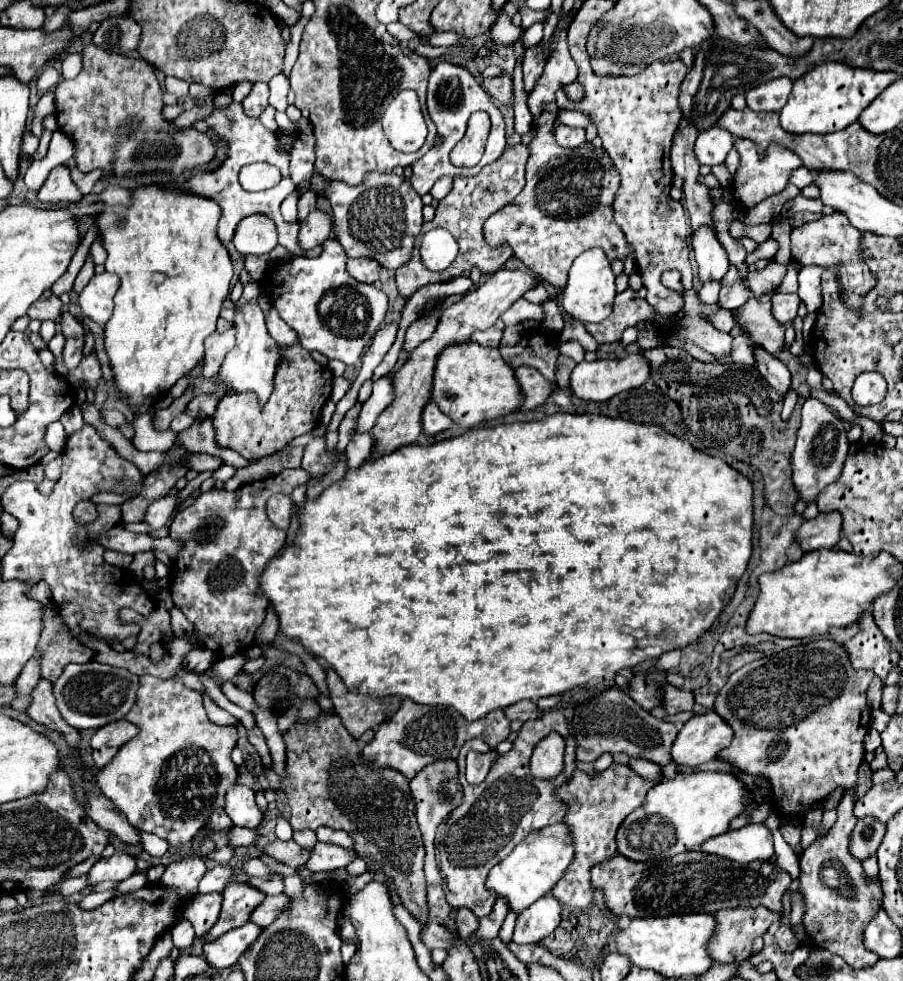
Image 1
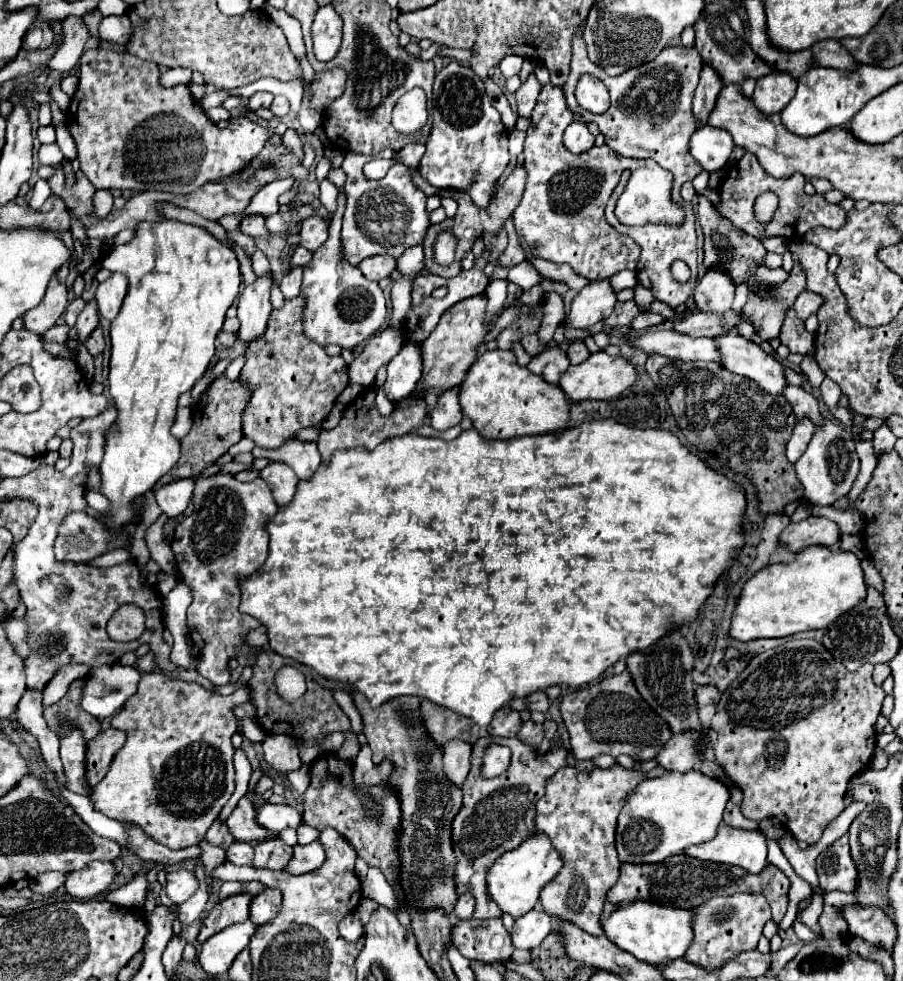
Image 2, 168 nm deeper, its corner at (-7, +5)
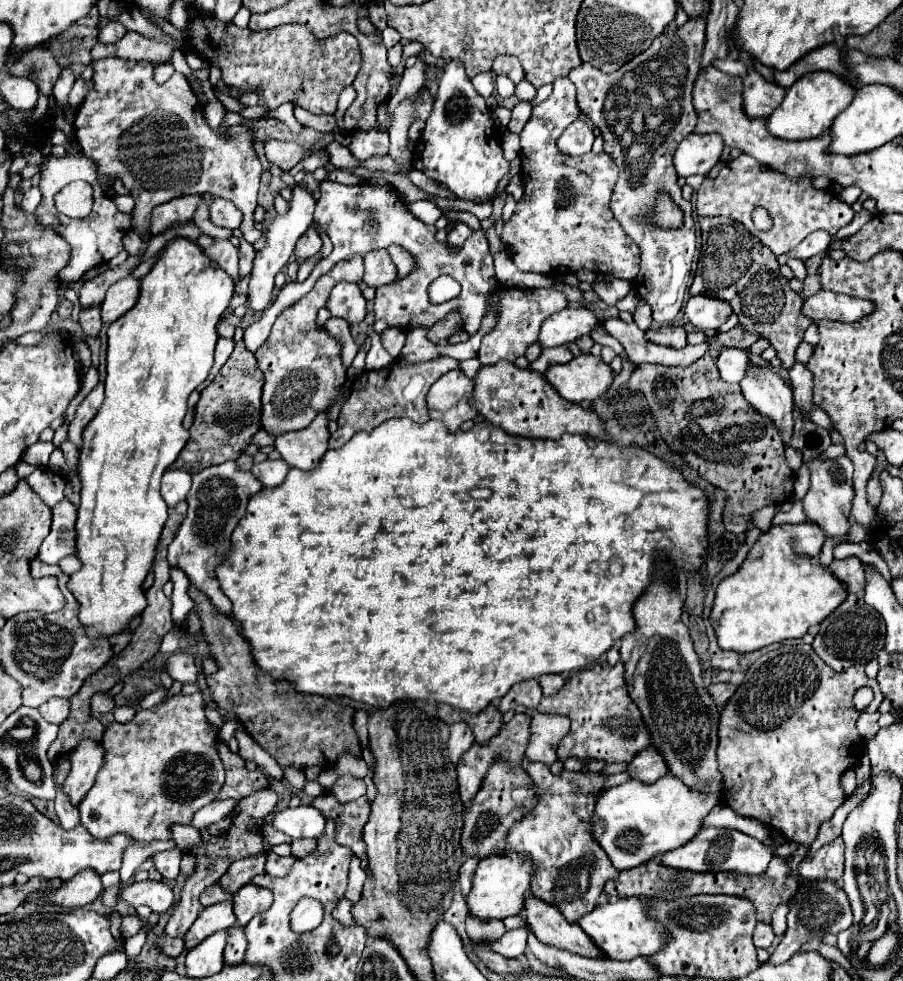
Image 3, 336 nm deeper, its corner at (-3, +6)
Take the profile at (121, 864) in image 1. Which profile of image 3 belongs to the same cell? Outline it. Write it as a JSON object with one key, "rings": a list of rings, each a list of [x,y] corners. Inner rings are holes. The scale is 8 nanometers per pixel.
{"rings":[[[85,868],[83,872],[77,872],[71,880],[63,882],[53,892],[49,902],[73,910],[73,908],[81,908],[81,906],[93,902],[101,892],[103,892],[101,876],[97,872],[91,872],[89,868]]]}

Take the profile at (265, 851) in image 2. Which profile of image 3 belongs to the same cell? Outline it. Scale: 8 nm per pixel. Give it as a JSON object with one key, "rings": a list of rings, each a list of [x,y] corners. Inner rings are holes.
{"rings":[[[263,852],[263,856],[251,856],[247,860],[235,860],[235,864],[231,864],[227,874],[221,876],[219,884],[229,892],[237,892],[243,884],[251,882],[253,876],[265,872],[265,860],[267,860],[265,856],[267,852]]]}

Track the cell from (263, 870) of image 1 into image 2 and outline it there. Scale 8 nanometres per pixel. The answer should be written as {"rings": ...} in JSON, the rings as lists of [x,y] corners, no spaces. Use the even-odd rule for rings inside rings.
{"rings":[[[233,843],[227,849],[227,861],[235,865],[251,865],[253,863],[253,847],[247,843]]]}

